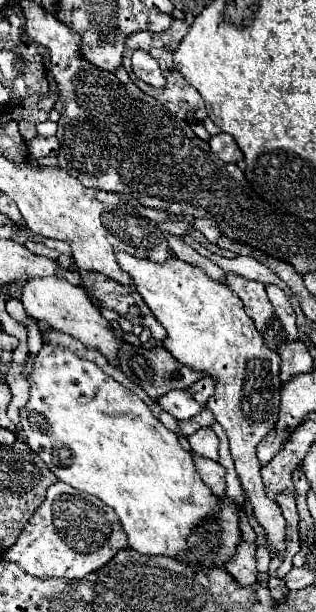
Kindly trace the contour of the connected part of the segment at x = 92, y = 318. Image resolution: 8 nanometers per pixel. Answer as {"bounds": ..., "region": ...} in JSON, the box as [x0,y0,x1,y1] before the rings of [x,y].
{"bounds":[22,277,124,361],"region":[[[58,277],[30,279],[24,283],[22,301],[24,301],[24,309],[28,311],[28,315],[34,317],[36,321],[44,321],[52,329],[78,339],[80,343],[84,343],[86,349],[100,351],[108,361],[118,357],[118,351],[124,341],[116,335],[112,325],[102,317],[100,309],[86,297],[82,289],[70,285],[68,281],[60,281]]]}

